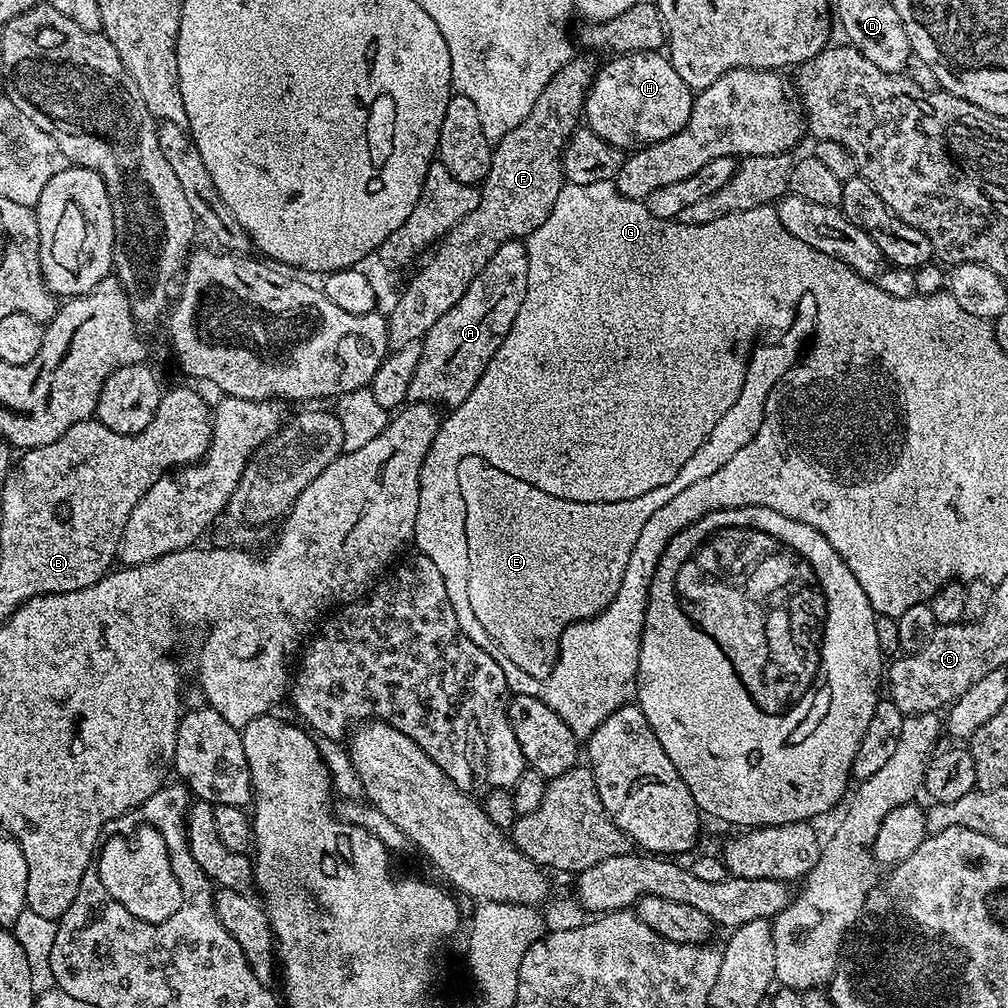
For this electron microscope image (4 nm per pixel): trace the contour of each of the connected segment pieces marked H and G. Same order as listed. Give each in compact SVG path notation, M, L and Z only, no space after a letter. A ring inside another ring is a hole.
M663 51L659 52L625 52L611 57L608 65L601 67L592 80L588 96L584 99L584 115L586 127L600 139L612 143L623 150L639 150L650 144L657 144L674 134L678 134L686 126L690 118L693 89L682 82L678 70L669 62Z
M600 181L591 183L590 186L565 183L564 189L558 194L558 199L554 201L554 210L550 210L546 222L542 222L542 226L538 226L538 230L532 232L526 238L528 246L526 301L532 302L536 296L536 309L533 312L521 310L518 318L514 318L514 326L510 326L510 334L506 334L502 346L498 346L494 358L490 358L490 362L486 366L484 373L478 378L474 390L470 390L470 398L466 398L466 402L462 402L457 408L451 409L441 419L438 434L434 434L434 442L430 442L430 450L422 462L422 470L420 471L418 518L414 526L414 548L416 544L415 551L419 555L430 558L430 562L434 562L434 566L438 566L438 574L442 574L442 582L446 586L446 598L450 598L450 606L454 606L454 614L458 618L458 626L462 630L462 634L466 634L466 638L470 638L470 642L474 642L474 646L482 646L482 650L491 653L497 651L497 646L490 638L490 634L486 634L486 630L482 630L482 622L478 622L478 618L474 618L474 614L470 610L470 590L468 589L470 586L470 570L468 569L470 566L470 550L466 546L464 503L462 502L462 490L458 486L458 466L462 463L462 458L480 456L490 466L494 466L514 478L522 478L522 482L530 482L530 486L538 486L538 490L546 490L546 494L554 494L554 498L566 498L570 502L622 502L630 498L638 498L641 494L648 493L649 490L658 490L658 486L666 486L670 482L674 482L674 478L678 478L678 470L682 470L682 466L686 466L686 462L690 462L690 458L697 453L698 448L704 442L709 441L710 434L714 431L714 426L722 418L728 416L729 409L732 409L734 402L737 401L737 396L742 389L741 377L744 371L744 358L750 353L748 343L752 339L753 333L756 333L757 329L761 328L760 318L768 318L768 314L784 314L784 306L788 306L788 302L794 302L794 299L776 300L776 296L784 296L785 292L776 292L776 284L772 284L772 280L768 280L768 284L764 284L764 280L752 280L752 284L740 284L740 280L736 280L736 272L740 272L740 264L744 264L744 260L752 260L752 256L756 256L756 252L760 252L760 248L764 248L764 240L788 240L789 234L790 232L778 220L777 212L773 205L763 204L751 210L739 211L736 214L726 214L722 218L714 218L714 222L706 222L705 224L681 224L679 219L655 220L650 214L650 210L646 210L642 200L625 200L613 181ZM612 380L624 380L624 392L612 392Z

